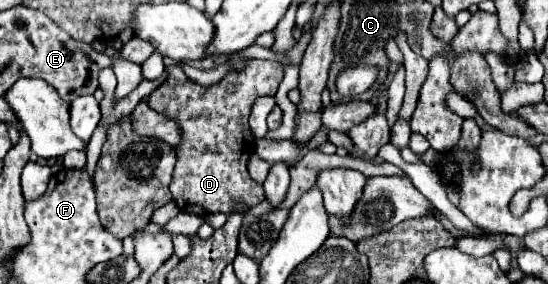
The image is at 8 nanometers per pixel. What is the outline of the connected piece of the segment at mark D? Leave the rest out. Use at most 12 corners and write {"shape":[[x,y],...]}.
{"shape":[[248,59],[218,85],[178,65],[146,103],[182,141],[170,183],[184,213],[264,199],[246,125],[282,65]]}

